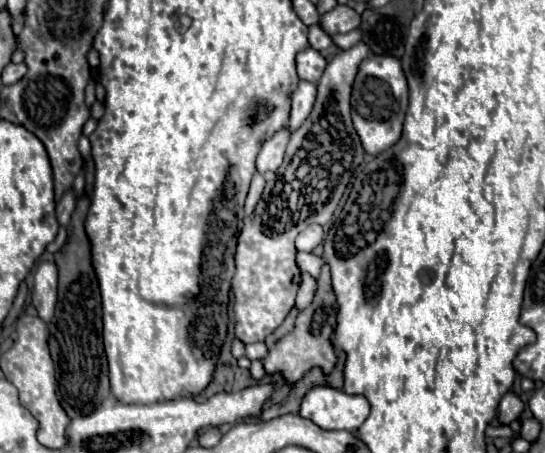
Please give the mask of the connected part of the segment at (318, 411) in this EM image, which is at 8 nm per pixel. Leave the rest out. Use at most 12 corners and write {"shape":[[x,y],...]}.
{"shape":[[328,385],[310,389],[300,415],[330,431],[360,429],[370,405]]}

